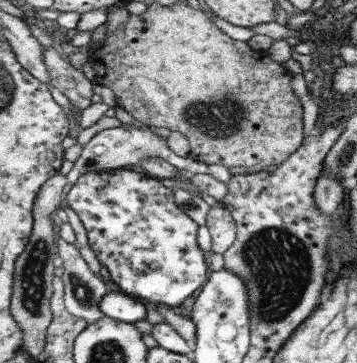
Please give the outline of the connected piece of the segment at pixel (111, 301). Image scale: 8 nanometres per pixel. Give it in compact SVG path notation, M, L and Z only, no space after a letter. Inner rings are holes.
M116 291L105 292L100 299L99 306L104 317L126 323L144 319L147 309L144 302Z

